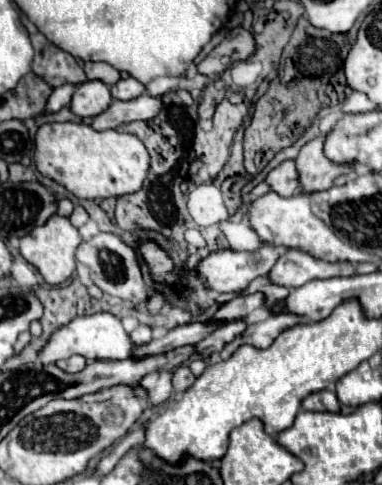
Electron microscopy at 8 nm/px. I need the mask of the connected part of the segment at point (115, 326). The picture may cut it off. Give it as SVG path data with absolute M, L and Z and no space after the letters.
M97 313L89 317L75 317L67 325L59 327L53 331L49 341L41 347L39 359L45 363L55 363L59 359L67 359L75 353L83 355L85 359L119 359L119 357L129 357L131 355L131 339L125 333L121 321L111 315L111 313Z

